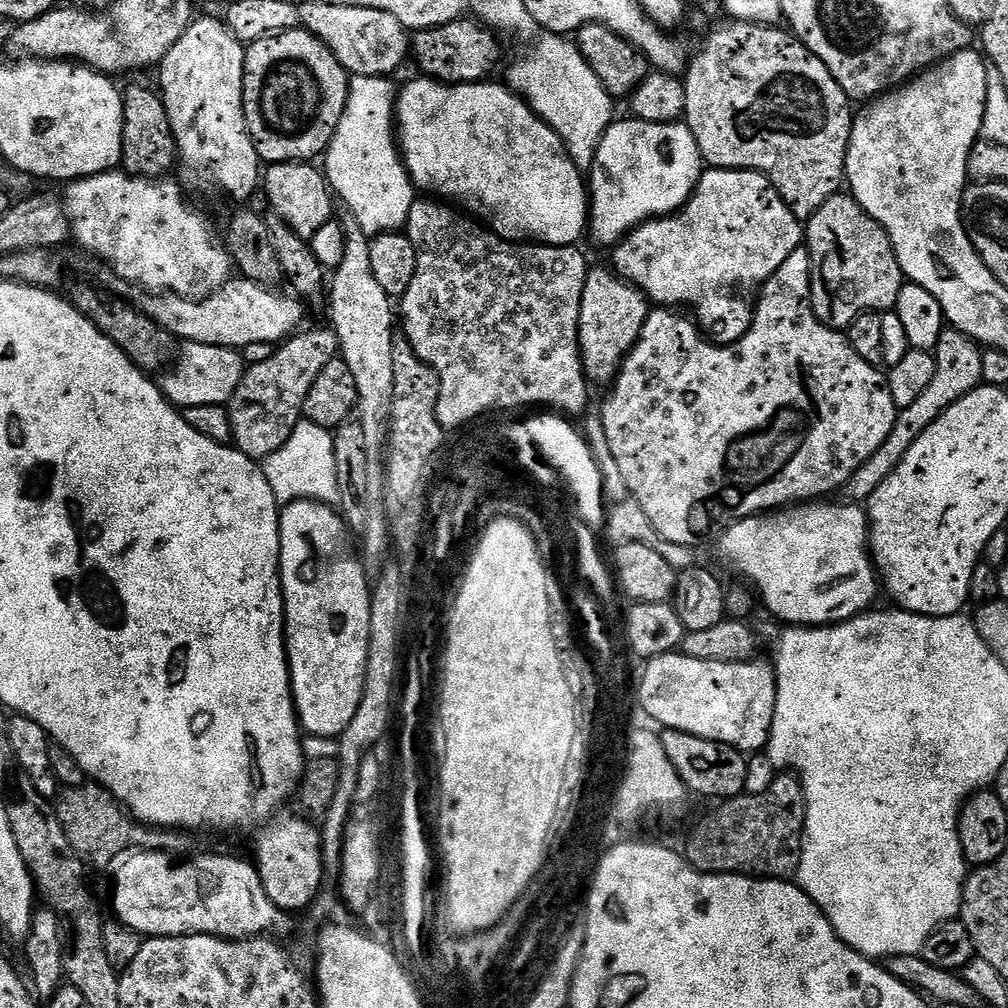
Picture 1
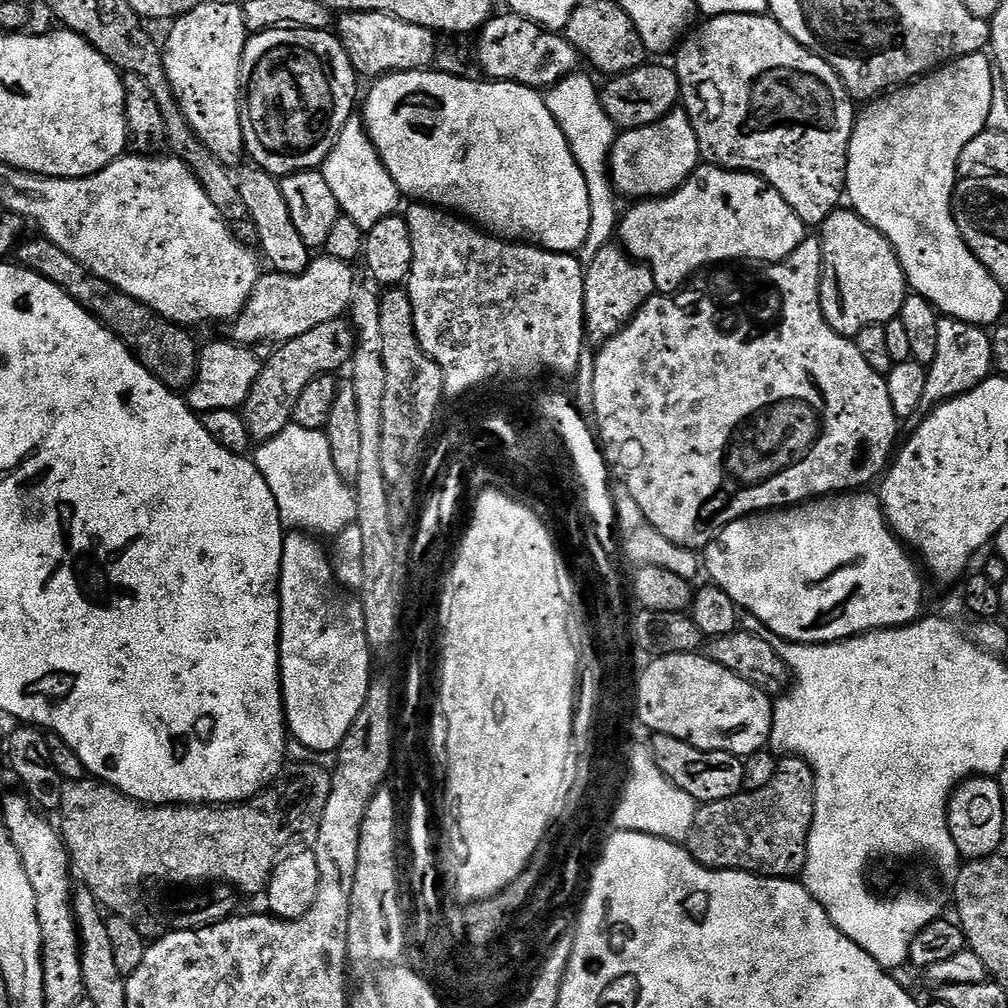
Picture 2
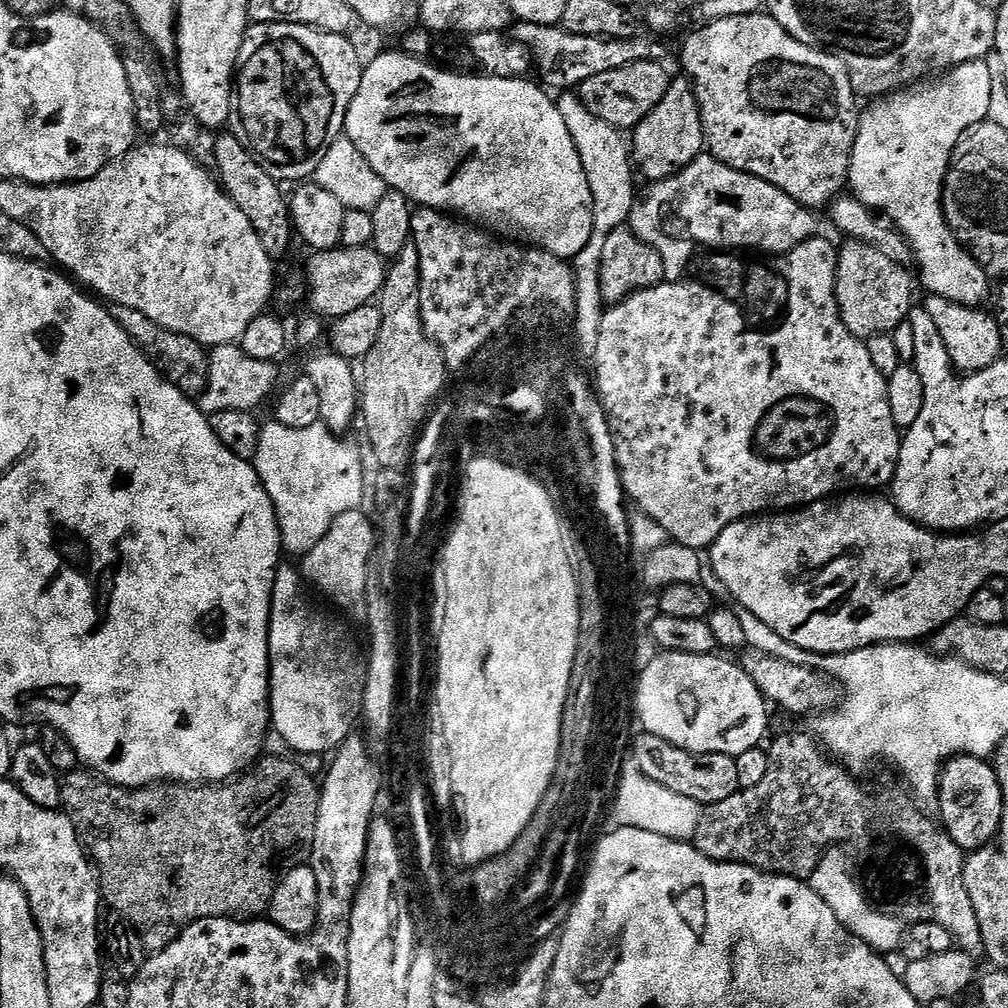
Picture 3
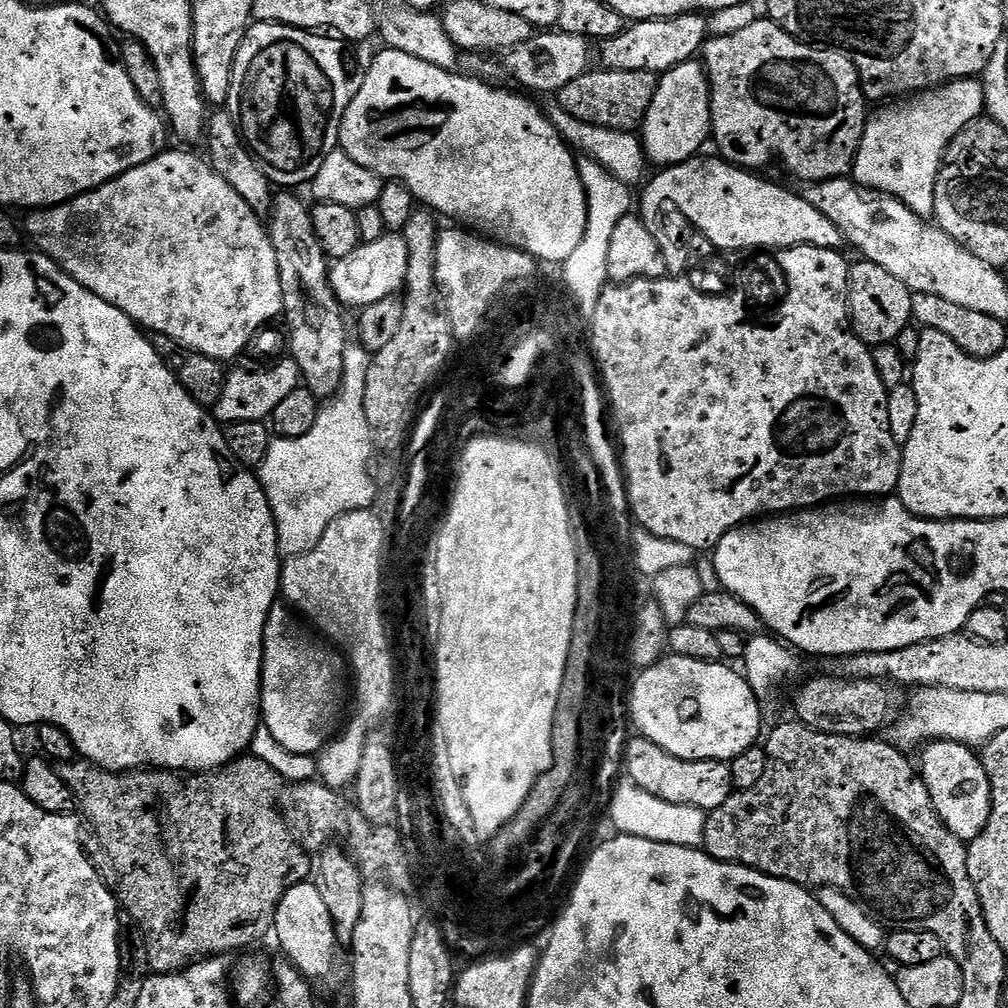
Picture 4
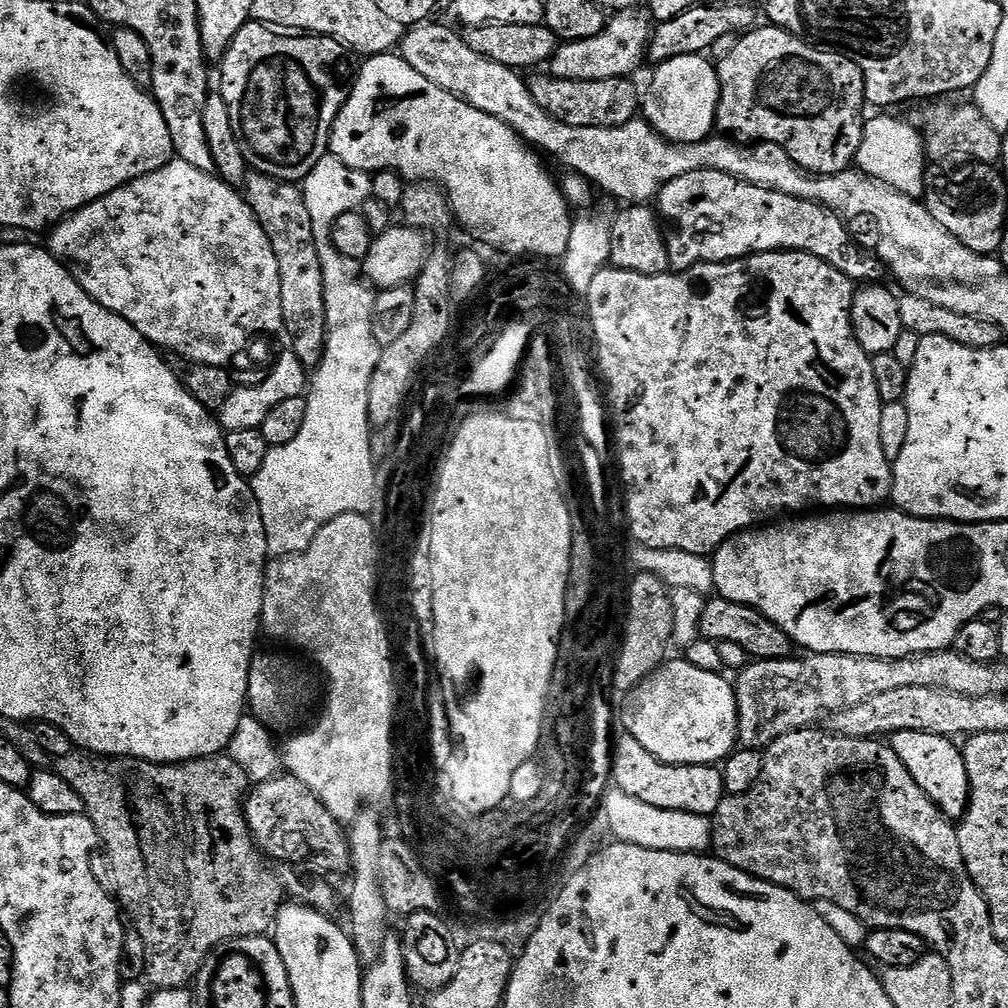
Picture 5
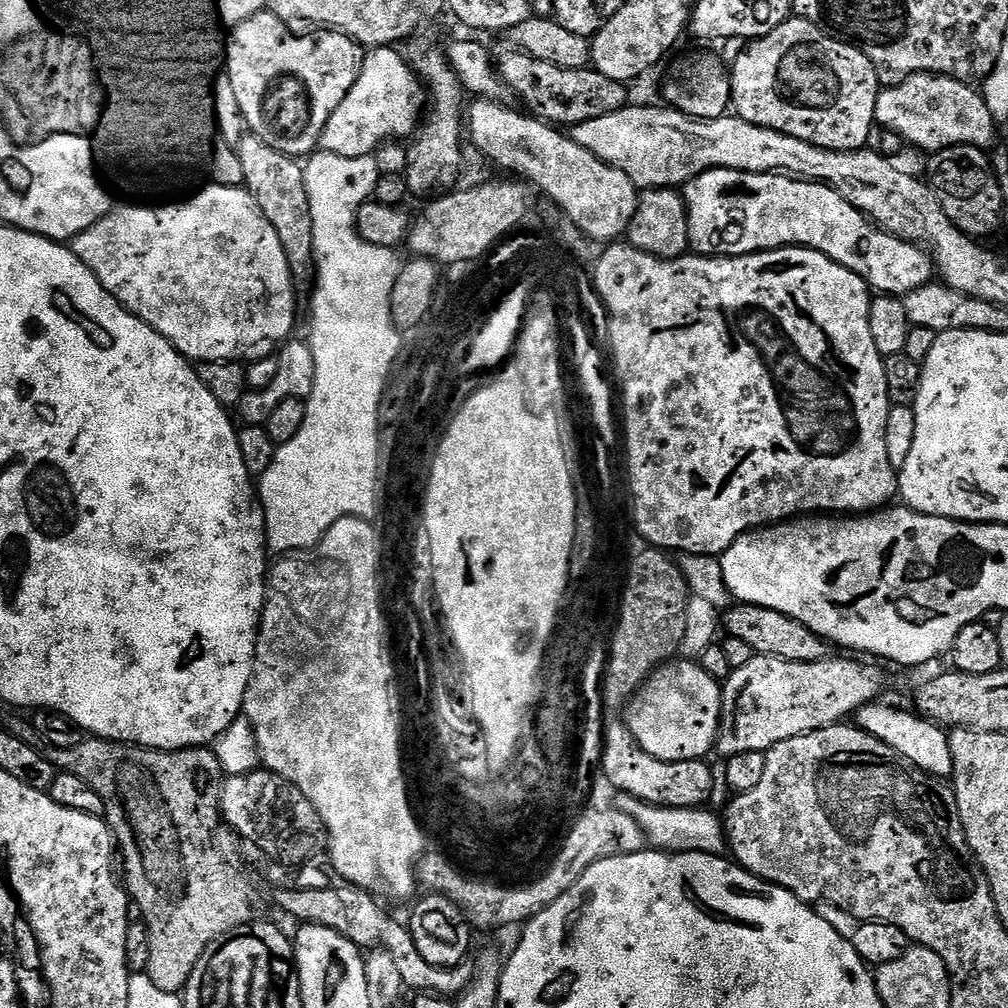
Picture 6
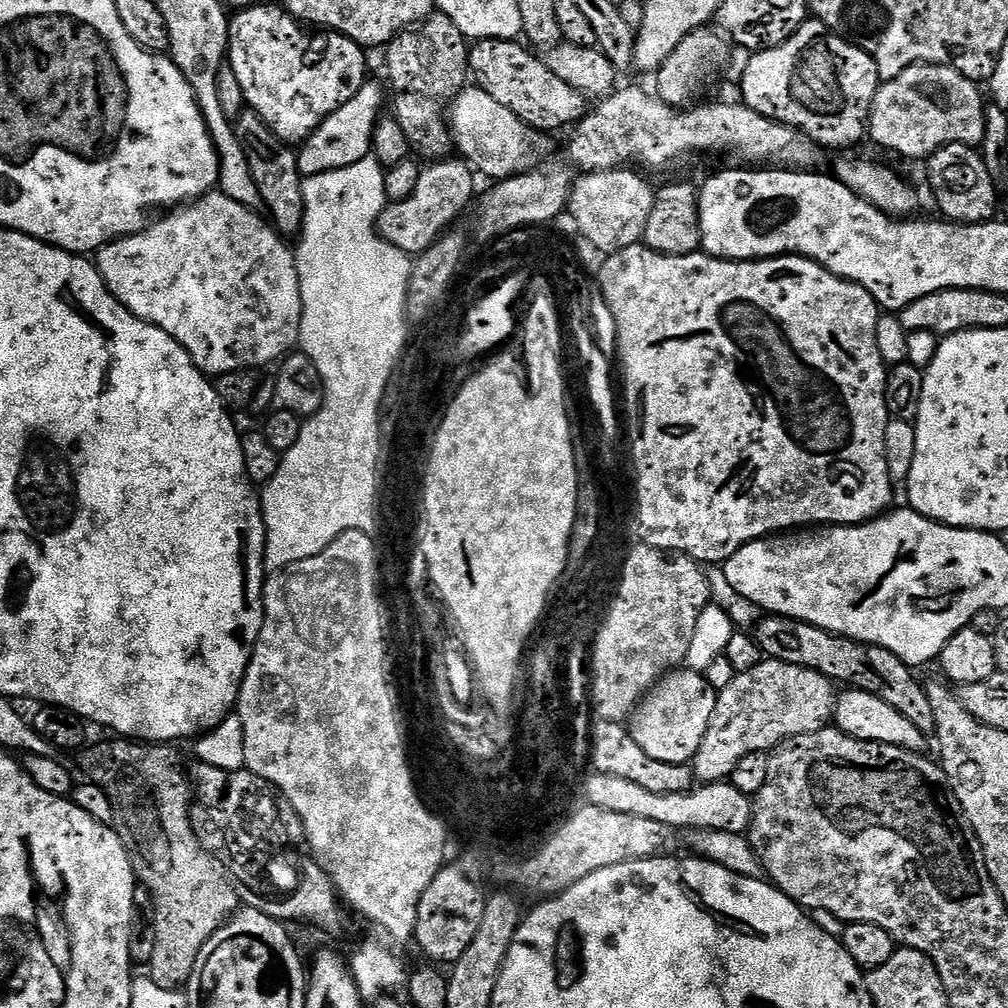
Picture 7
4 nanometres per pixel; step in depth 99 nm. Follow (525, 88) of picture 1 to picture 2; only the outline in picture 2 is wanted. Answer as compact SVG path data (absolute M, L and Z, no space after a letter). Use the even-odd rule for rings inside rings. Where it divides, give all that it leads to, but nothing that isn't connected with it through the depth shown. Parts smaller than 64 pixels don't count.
M573 74L553 84L547 89L546 99L550 114L554 114L558 126L562 126L562 134L566 134L566 142L578 162L578 170L582 170L582 178L586 178L586 190L590 190L590 234L586 234L582 249L583 259L589 262L618 232L618 193L612 186L610 175L612 148L616 144L618 129L602 106L598 84L596 88L590 77L580 75Z

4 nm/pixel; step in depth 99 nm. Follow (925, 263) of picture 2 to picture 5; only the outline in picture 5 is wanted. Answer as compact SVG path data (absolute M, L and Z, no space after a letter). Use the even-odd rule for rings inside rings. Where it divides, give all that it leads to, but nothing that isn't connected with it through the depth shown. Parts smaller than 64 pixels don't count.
M876 114L864 125L864 137L862 146L856 155L856 164L859 171L867 176L876 176L879 180L896 188L902 194L923 197L926 192L926 171L924 172L924 160L926 161L926 140L912 124L892 116L896 114Z

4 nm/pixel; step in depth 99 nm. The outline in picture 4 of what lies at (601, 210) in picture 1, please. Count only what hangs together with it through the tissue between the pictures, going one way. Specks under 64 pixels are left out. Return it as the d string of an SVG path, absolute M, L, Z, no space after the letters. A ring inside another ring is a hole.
M693 58L686 65L688 88L657 87L654 102L642 125L642 143L649 161L656 166L681 164L693 159L712 134L712 91L708 88L708 73L703 63Z

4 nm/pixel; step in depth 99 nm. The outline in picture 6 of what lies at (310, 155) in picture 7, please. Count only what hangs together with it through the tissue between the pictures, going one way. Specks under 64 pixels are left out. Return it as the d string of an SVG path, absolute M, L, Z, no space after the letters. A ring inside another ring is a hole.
M391 47L371 49L365 55L364 69L360 71L358 82L354 84L342 106L334 110L326 126L323 151L342 159L371 157L385 143L383 140L387 136L411 137L421 123L425 108L425 85L408 67L403 55Z

